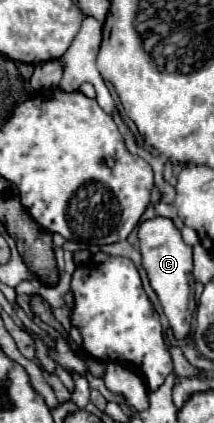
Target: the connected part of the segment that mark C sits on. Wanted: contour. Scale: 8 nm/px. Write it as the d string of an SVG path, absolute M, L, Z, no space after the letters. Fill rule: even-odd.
M166 216L144 220L138 226L138 242L140 242L140 252L142 252L142 266L148 274L150 286L154 288L154 292L160 298L160 304L164 306L164 314L170 322L170 328L174 330L176 338L186 338L190 333L190 324L192 324L197 306L192 284L190 284L192 246L184 244L180 230Z

